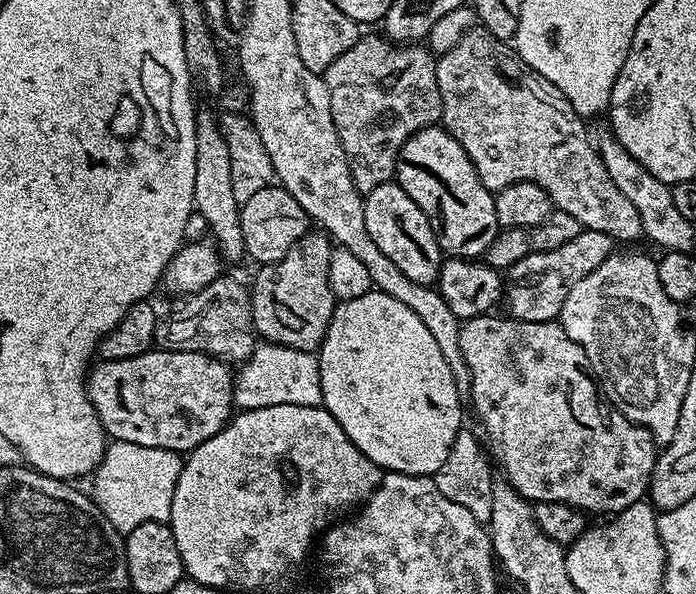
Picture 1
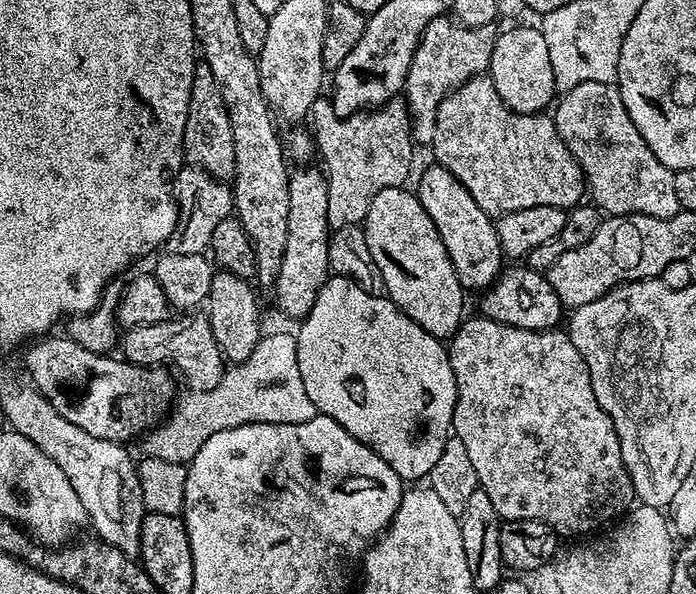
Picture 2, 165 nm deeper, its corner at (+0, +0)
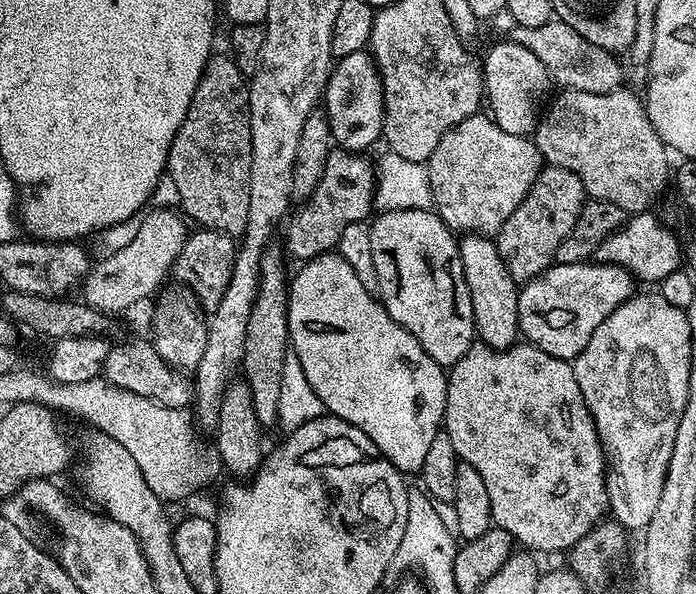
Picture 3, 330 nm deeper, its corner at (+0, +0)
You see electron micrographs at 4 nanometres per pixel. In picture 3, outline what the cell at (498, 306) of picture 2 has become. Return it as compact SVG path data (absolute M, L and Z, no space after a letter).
M585 262L582 264L558 264L553 263L541 276L527 281L520 288L518 294L518 322L520 323L520 336L525 341L542 350L546 354L554 354L554 358L562 358L569 362L576 359L582 350L586 350L586 344L590 338L594 338L594 332L622 302L631 300L634 295L634 278L624 268L613 264L602 264L599 262Z

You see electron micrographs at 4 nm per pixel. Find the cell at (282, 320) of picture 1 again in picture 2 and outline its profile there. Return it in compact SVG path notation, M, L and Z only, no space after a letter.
M296 166L288 177L290 218L286 218L286 254L276 275L276 304L288 316L303 318L314 306L318 290L328 280L328 177L319 167Z

